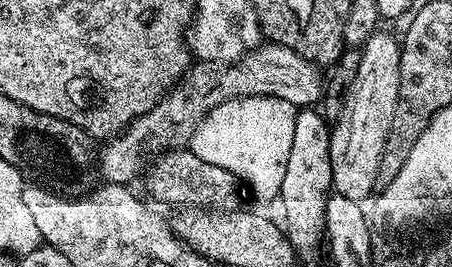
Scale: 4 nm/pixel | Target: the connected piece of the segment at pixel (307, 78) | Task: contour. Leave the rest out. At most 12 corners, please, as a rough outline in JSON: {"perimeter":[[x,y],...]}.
{"perimeter":[[263,43],[237,63],[198,61],[169,99],[107,140],[96,169],[131,184],[241,97],[323,100],[324,73]]}

